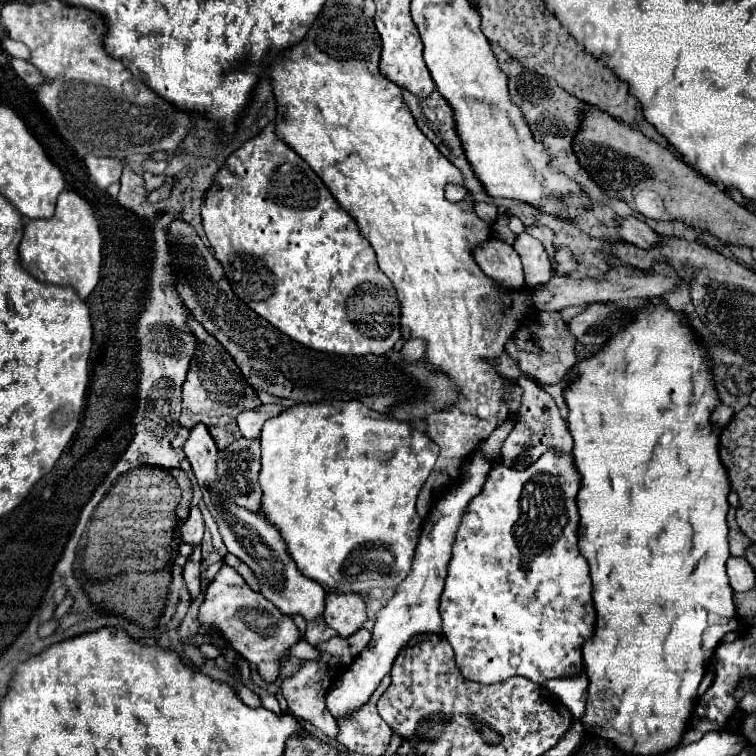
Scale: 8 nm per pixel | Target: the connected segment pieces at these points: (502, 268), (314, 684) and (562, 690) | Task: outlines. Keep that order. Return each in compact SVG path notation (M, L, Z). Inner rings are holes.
M484 241L480 247L476 247L474 259L480 263L480 269L484 269L486 275L500 279L504 287L520 289L520 277L524 277L524 269L518 253L506 241Z
M360 629L360 631L356 631L356 635L350 635L348 639L336 635L336 637L328 639L328 641L324 641L324 643L320 643L318 645L320 659L302 661L296 675L282 681L282 693L284 693L284 699L288 703L290 713L294 713L296 717L300 717L304 721L310 721L314 727L318 727L330 739L334 739L339 732L338 723L334 721L334 717L326 709L324 697L326 697L328 689L332 687L332 683L336 681L338 673L344 671L344 667L350 667L354 663L354 659L360 655L360 651L366 649L368 641L370 641L370 633L366 629Z
M580 675L576 679L550 679L544 683L544 687L554 693L566 709L570 709L572 719L582 719L586 711L586 699L588 699L588 677Z

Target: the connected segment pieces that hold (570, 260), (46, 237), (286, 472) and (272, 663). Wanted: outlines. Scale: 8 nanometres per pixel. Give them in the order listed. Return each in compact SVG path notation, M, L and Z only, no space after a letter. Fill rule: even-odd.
M558 247L558 249L554 251L552 263L554 263L554 271L556 271L558 275L570 275L570 273L576 271L576 267L578 267L578 261L576 261L574 253L572 253L568 247Z
M62 191L50 221L38 219L26 223L20 241L20 263L38 281L72 287L80 299L88 299L98 285L102 265L102 235L90 203L74 191Z
M322 401L322 403L300 403L278 417L272 417L264 423L262 429L262 471L260 471L260 489L262 489L262 501L260 511L268 523L272 523L282 539L288 545L290 557L296 561L302 575L318 581L320 585L334 589L334 591L350 591L350 593L368 593L372 587L398 587L408 573L412 571L412 561L418 545L418 529L420 529L420 517L416 513L416 499L426 483L434 463L438 457L438 447L428 439L428 435L404 421L392 419L390 415L376 413L368 409L360 401Z
M230 565L220 567L216 577L210 581L204 597L206 599L198 609L200 625L228 641L232 649L236 649L246 661L258 667L264 681L272 683L278 677L280 657L286 655L288 647L300 639L294 621L284 619L272 603L268 603L260 593L254 593Z

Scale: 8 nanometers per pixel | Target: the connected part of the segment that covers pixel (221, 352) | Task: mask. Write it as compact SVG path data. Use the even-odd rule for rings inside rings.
M186 309L188 327L196 337L196 353L190 361L186 381L182 385L182 413L180 425L190 429L194 423L204 423L214 437L218 449L228 447L232 441L240 439L242 433L236 425L236 417L246 409L256 409L260 405L258 393L248 385L228 351L194 319L190 309Z

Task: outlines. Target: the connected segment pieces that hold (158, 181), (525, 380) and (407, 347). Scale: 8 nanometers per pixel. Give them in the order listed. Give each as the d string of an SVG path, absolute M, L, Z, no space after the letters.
M145 172L143 174L143 179L145 183L145 189L147 192L151 193L155 189L162 186L165 182L165 175L155 175L151 172Z
M520 375L516 383L522 389L522 401L518 411L514 413L516 425L502 445L502 455L500 455L502 465L516 471L524 471L532 463L536 463L546 451L552 451L556 455L572 455L574 439L562 423L562 415L558 411L556 401L544 389L540 389L538 383L532 381L528 375Z
M410 339L404 343L404 347L400 349L400 355L402 359L406 359L408 363L410 361L420 361L424 359L424 341L420 339Z

